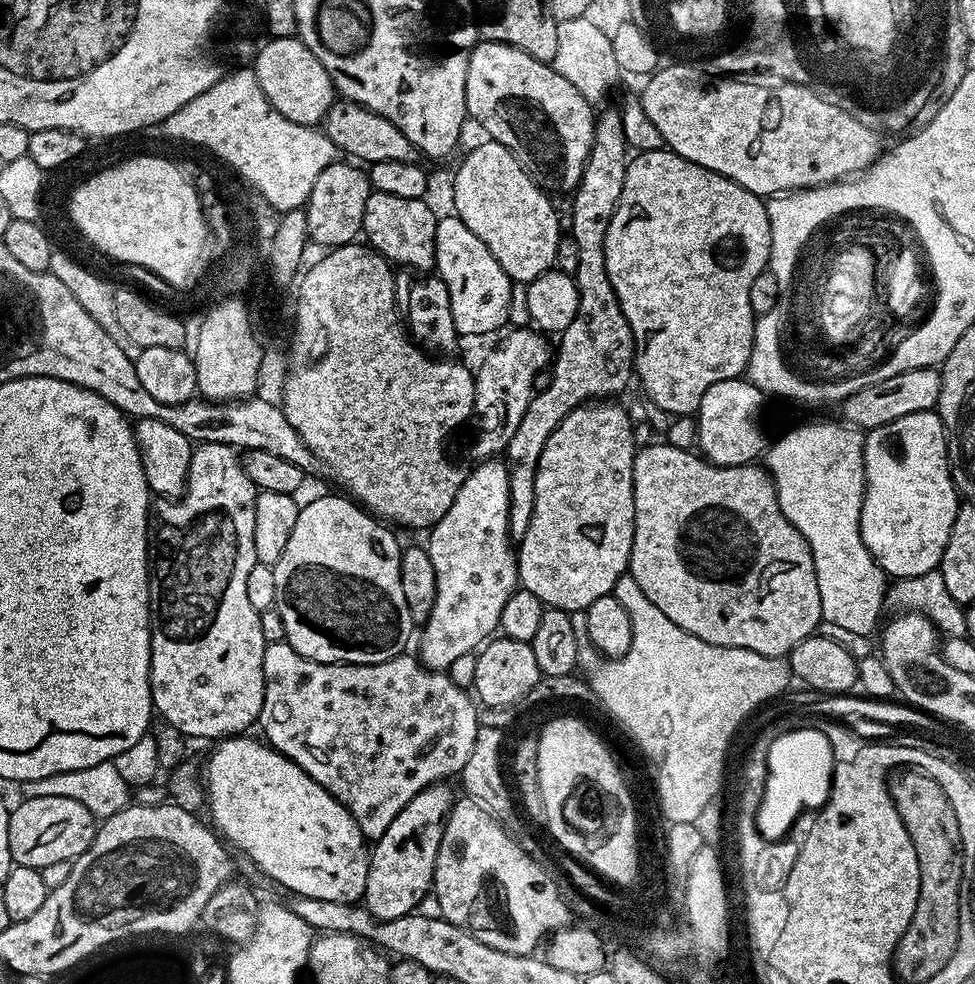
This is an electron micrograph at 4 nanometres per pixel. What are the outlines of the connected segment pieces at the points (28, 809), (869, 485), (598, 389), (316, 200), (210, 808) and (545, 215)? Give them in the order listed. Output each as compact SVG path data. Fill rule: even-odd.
M30 797L11 809L10 854L22 868L42 869L53 862L73 861L96 836L98 820L80 802L66 797Z
M939 411L919 412L918 414L906 414L906 418L898 418L886 426L878 426L871 429L864 436L864 505L860 515L860 533L864 539L864 545L870 550L870 554L876 559L876 563L884 569L889 577L899 578L926 574L939 565L942 554L948 545L950 530L954 526L956 509L958 507L958 493L956 484L952 480L952 468L948 464L948 435L944 432L944 423Z
M616 110L599 113L596 116L595 141L582 170L582 178L570 196L572 240L576 243L574 279L578 286L578 314L574 314L574 322L559 333L560 349L555 349L550 364L550 387L533 395L506 449L510 478L508 533L516 542L524 539L534 514L536 471L550 434L554 434L554 430L575 408L583 408L589 402L600 402L605 398L616 398L634 380L636 343L630 322L626 322L626 314L622 314L618 294L614 294L614 286L610 286L604 249L610 218L618 206L618 198L622 198L629 159L630 147L623 134L621 113Z
M337 162L326 166L326 170L318 174L318 182L314 182L314 190L310 190L306 205L309 241L313 245L321 244L324 250L353 243L363 233L366 198L373 190L363 167L352 162Z
M237 734L221 739L213 747L217 748L209 754L208 765L202 768L202 784L206 789L206 812L212 815L213 821L211 820L211 823L214 825L215 831L233 849L235 849L234 847L241 848L266 875L273 876L282 887L289 888L289 893L297 896L305 896L306 898L322 898L326 902L356 904L363 897L364 891L366 890L370 855L369 845L366 843L366 837L362 834L358 822L346 810L346 806L342 806L327 790L322 786L318 786L318 782L314 782L314 778L310 778L310 774L306 774L306 770L299 768L293 760L286 758L263 739L257 738L257 740L251 740L250 737L251 735L248 734Z
M485 139L464 161L452 180L452 204L454 214L482 242L486 242L486 250L498 258L498 266L508 279L529 285L534 278L549 271L560 252L560 220L556 217L556 208L548 201L549 193L533 180L532 175L518 162L518 158L506 146L497 140Z

